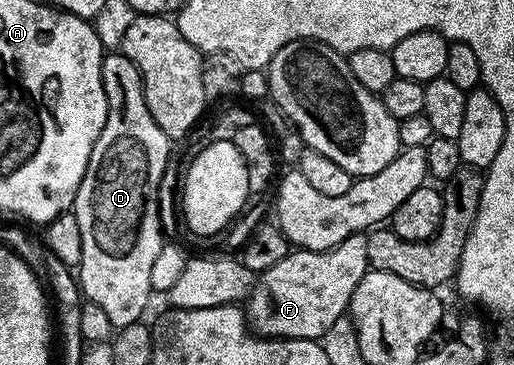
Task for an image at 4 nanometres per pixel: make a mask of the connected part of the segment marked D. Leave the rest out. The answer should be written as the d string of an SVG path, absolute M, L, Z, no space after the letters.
M115 50L112 56L111 53L104 55L101 78L103 79L105 96L107 98L107 117L105 118L105 126L93 146L93 154L89 154L89 166L85 170L85 178L81 178L81 186L77 190L73 205L77 223L81 226L81 250L83 254L83 258L77 269L77 284L81 292L83 288L84 294L87 295L86 299L92 304L101 306L101 310L105 310L105 314L109 314L109 318L114 322L116 329L121 329L130 324L140 323L144 319L143 311L146 310L147 303L153 299L149 274L153 270L153 261L156 260L157 254L161 254L165 243L163 224L159 221L159 187L162 186L163 175L167 172L167 159L171 156L173 144L172 141L167 139L167 136L161 130L161 126L157 126L157 122L153 122L153 114L149 114L149 106L145 106L145 94L143 93L141 74L130 58L123 55L122 51L119 50Z

